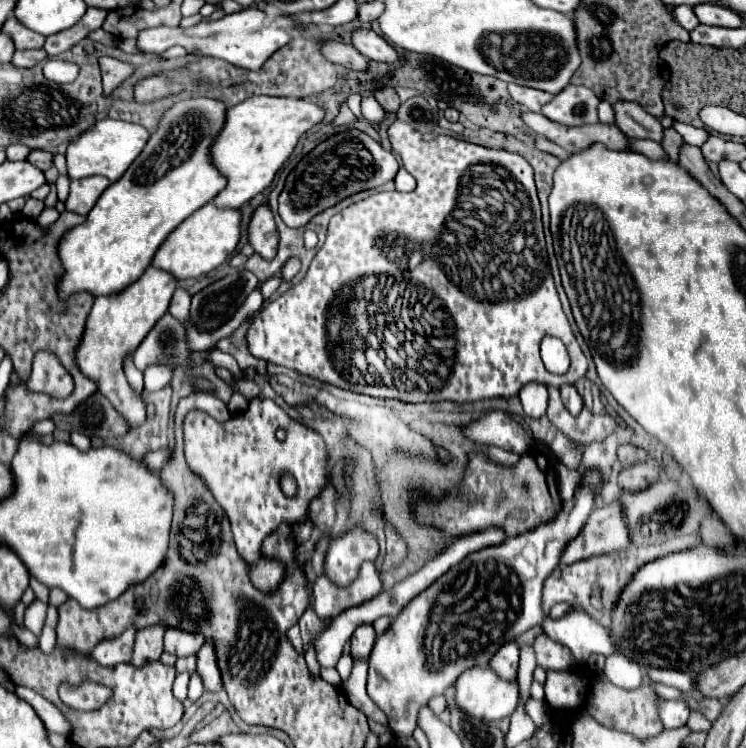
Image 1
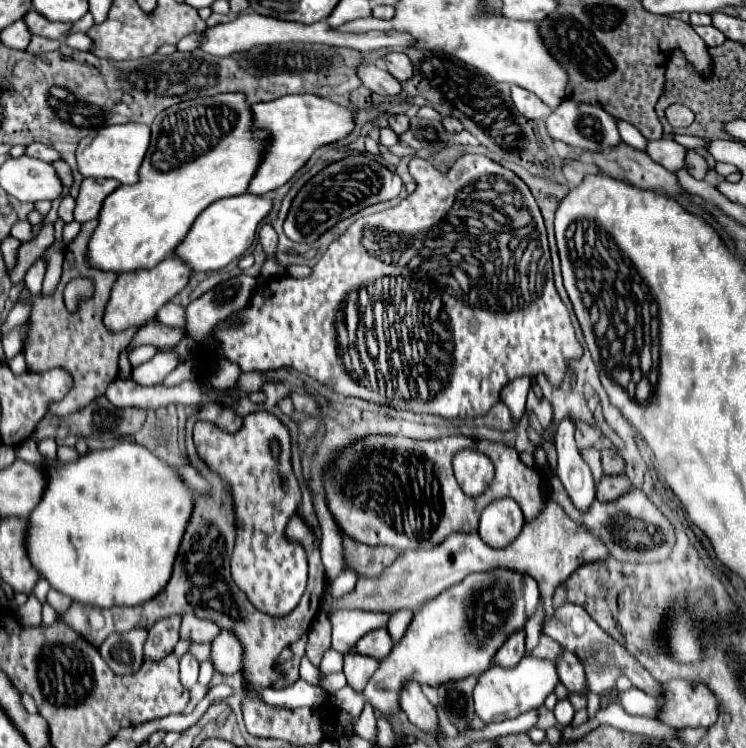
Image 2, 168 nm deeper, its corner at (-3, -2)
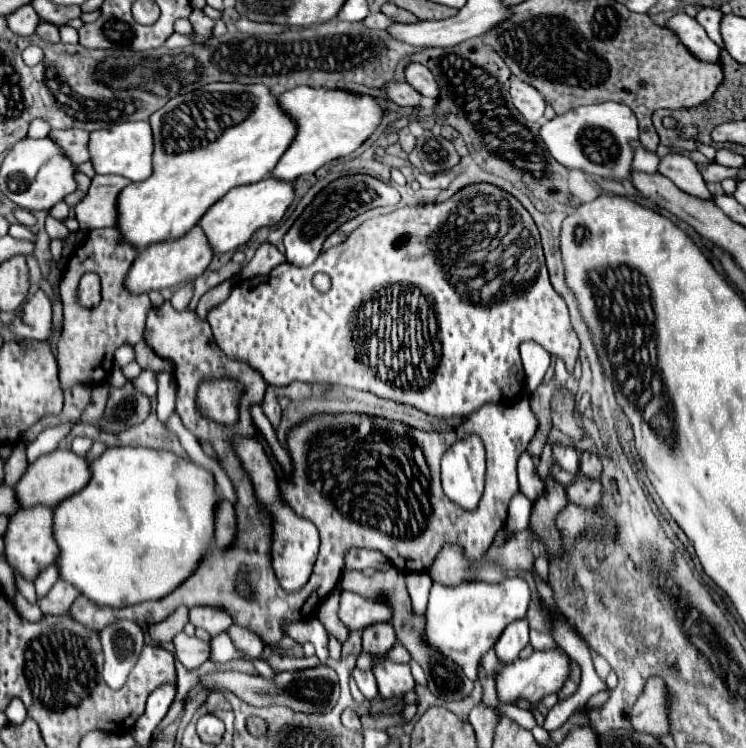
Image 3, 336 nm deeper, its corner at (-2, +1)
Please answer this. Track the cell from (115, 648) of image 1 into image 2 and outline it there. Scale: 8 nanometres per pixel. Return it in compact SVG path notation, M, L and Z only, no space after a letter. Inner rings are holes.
M135 628L125 634L111 634L99 648L101 658L109 664L109 668L113 668L115 674L135 674L143 664L145 638L145 628Z

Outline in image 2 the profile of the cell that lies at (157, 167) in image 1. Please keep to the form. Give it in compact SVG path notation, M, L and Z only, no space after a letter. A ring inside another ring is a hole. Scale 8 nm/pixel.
M217 94L213 98L195 98L179 102L157 114L151 126L151 144L139 168L139 182L131 186L119 186L109 194L99 212L99 224L89 238L85 258L95 270L125 274L137 270L151 270L161 260L173 254L175 246L185 238L193 220L215 200L227 196L239 196L247 190L253 178L267 134L253 132L251 110L243 94Z

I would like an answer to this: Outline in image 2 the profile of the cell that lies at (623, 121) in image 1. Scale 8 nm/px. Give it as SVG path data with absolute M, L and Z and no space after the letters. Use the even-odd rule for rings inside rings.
M663 136L659 140L647 140L647 154L661 166L665 166L669 172L675 172L679 168L685 168L685 148L677 144L671 136Z

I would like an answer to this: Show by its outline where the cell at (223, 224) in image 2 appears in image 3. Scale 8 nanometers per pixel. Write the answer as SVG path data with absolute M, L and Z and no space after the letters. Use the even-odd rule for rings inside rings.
M266 177L258 183L228 191L228 195L224 195L218 203L214 203L208 209L208 215L204 215L204 219L200 221L200 227L204 229L214 251L236 251L252 237L256 229L276 225L284 217L292 201L294 201L294 183Z

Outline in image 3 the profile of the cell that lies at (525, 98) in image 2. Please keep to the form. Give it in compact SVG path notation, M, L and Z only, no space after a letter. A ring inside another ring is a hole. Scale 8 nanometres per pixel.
M514 79L512 85L510 85L510 97L514 101L514 107L528 121L540 121L542 119L546 103L544 103L542 95L534 87L528 87L526 83L520 83L518 79Z

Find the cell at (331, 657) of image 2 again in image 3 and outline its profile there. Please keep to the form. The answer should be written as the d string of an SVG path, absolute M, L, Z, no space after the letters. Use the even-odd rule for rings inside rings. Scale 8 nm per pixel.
M306 619L306 621L292 621L284 623L282 633L298 643L312 643L316 647L316 655L322 663L328 659L328 633L324 625L318 619Z

